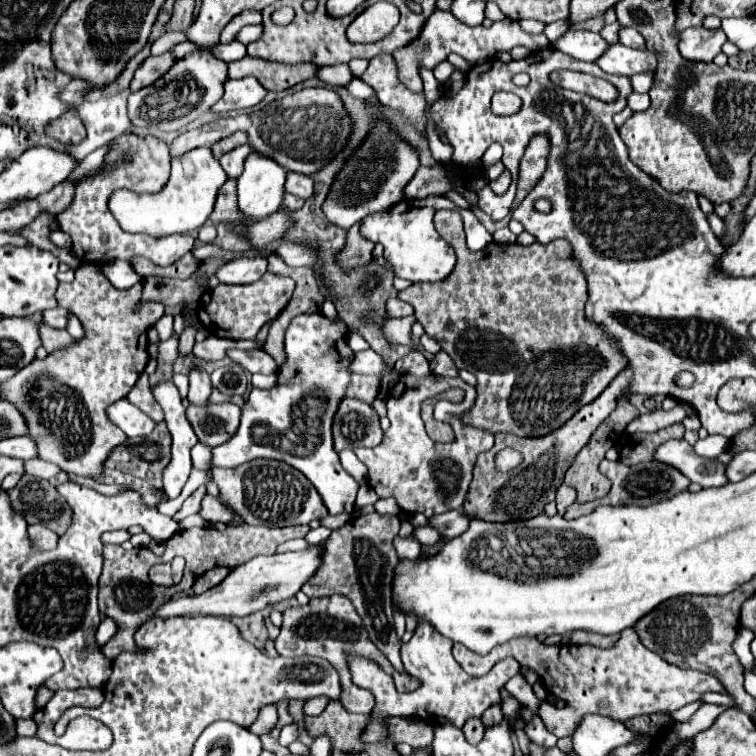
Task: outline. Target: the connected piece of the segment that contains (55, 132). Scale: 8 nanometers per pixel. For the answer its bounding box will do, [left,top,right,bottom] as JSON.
[49,115,85,143]

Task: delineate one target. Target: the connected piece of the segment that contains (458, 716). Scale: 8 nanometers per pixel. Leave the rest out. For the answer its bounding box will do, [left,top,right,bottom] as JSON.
[345,621,519,743]

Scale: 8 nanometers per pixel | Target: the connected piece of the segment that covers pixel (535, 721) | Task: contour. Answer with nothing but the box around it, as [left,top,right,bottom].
[523,715,557,747]

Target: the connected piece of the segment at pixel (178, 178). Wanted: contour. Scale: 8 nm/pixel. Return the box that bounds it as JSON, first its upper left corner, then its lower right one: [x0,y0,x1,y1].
[109,147,227,235]

